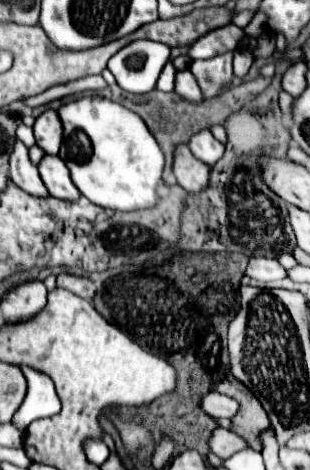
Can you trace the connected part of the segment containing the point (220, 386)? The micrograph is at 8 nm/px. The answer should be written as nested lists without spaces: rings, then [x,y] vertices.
[[[233,375],[225,377],[225,381],[219,381],[215,385],[215,391],[233,397],[239,403],[237,415],[231,417],[231,429],[233,429],[233,433],[243,437],[251,449],[261,451],[261,439],[259,439],[261,431],[269,429],[271,423],[269,423],[265,409],[257,401],[257,397]]]

